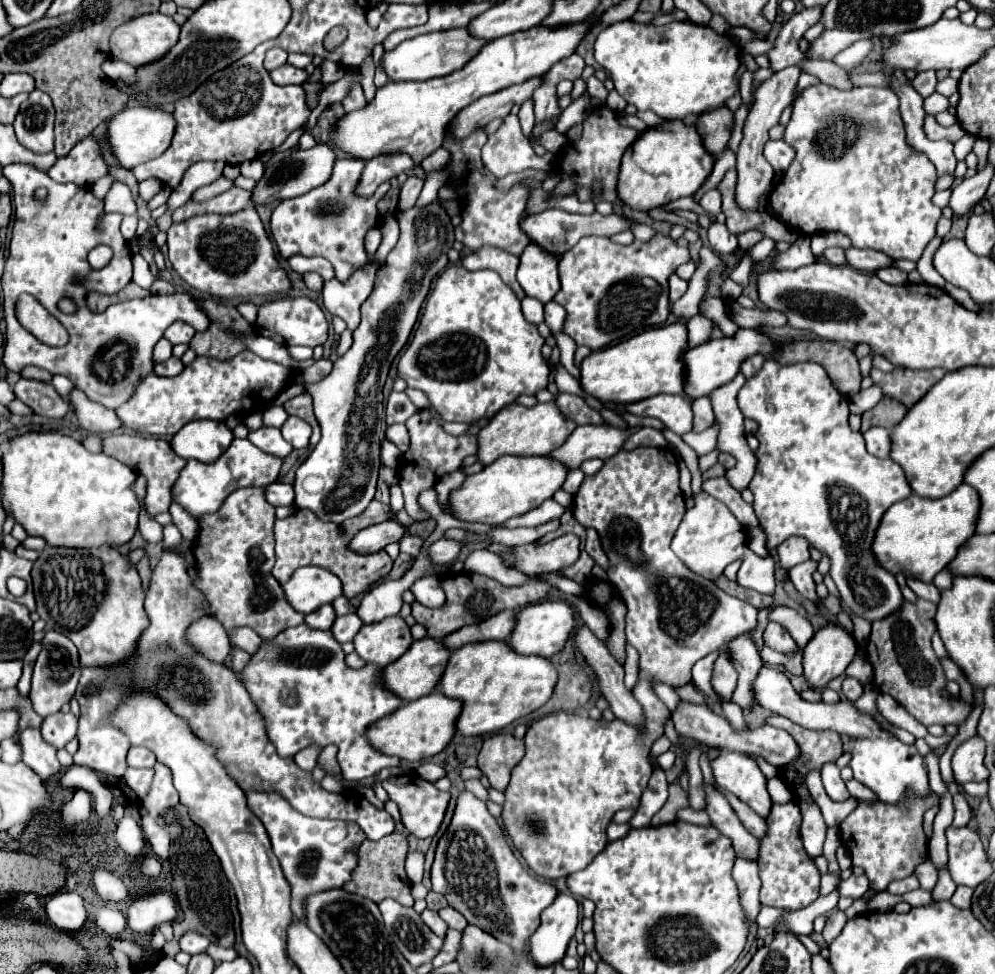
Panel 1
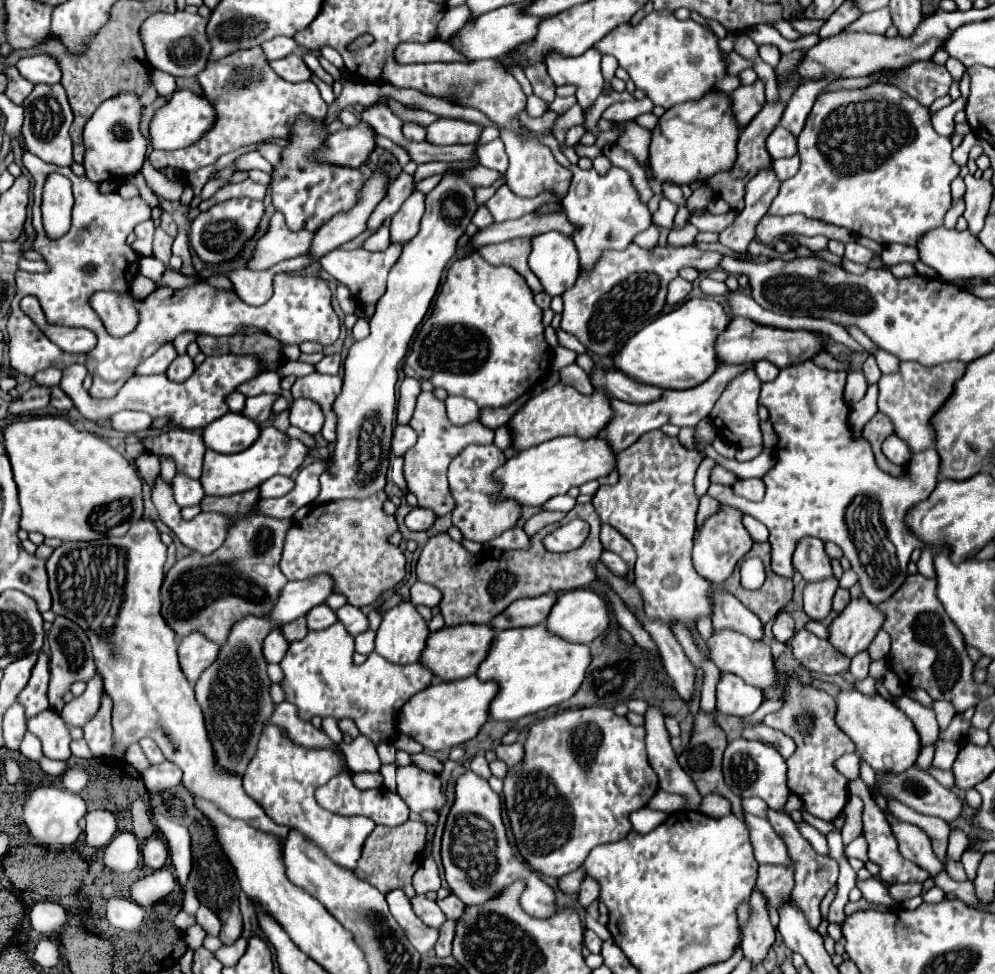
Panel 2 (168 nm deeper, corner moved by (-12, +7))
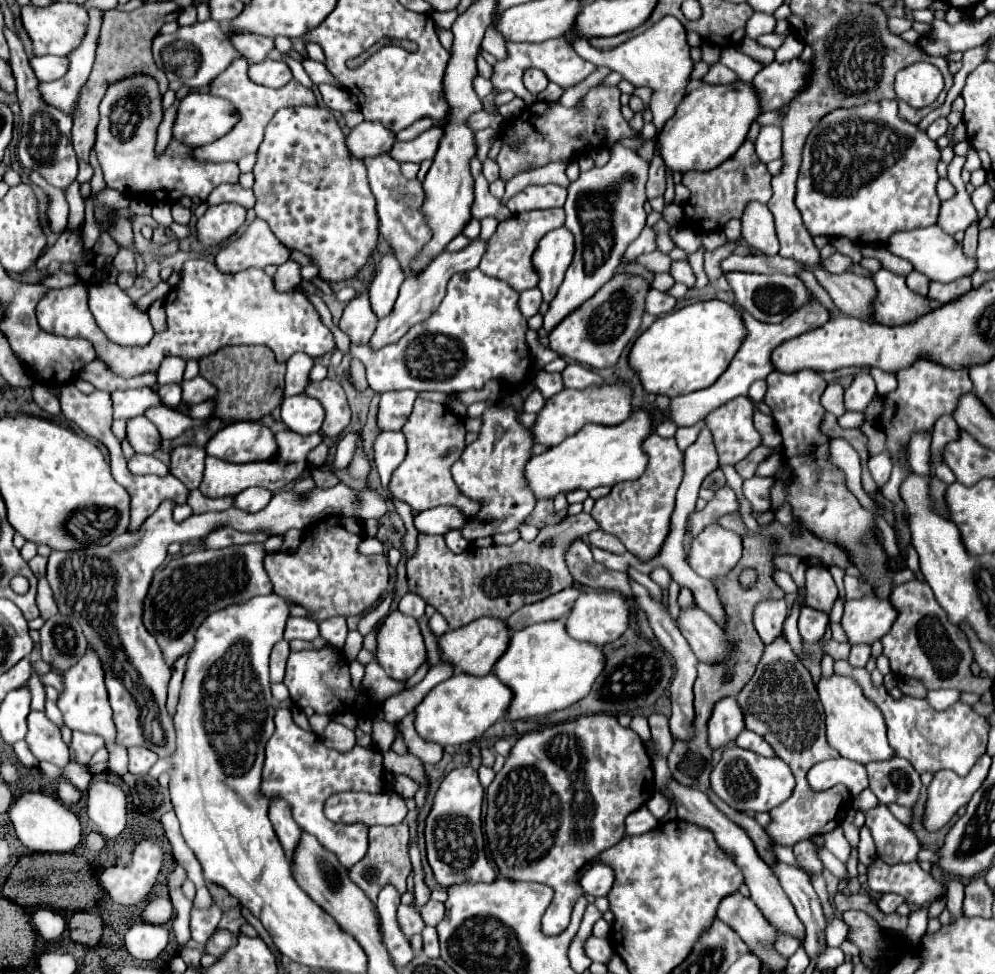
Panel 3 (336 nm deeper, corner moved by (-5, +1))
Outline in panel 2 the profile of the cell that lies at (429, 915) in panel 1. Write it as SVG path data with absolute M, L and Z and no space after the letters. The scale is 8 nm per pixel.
M416 894L414 898L410 898L410 902L412 902L412 910L416 912L416 916L424 924L428 924L432 928L438 928L446 920L446 916L440 912L438 904L432 902L432 900L428 900L424 894Z

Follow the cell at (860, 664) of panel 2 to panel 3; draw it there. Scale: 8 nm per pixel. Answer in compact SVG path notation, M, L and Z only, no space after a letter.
M861 644L861 646L853 646L851 654L849 654L849 664L853 668L865 668L865 664L871 658L871 646L869 644Z

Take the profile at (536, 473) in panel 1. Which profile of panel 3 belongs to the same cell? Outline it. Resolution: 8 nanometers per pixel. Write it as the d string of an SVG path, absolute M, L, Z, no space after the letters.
M645 412L631 414L617 426L591 424L581 428L575 436L549 448L539 456L531 456L525 464L525 480L537 500L555 498L571 490L591 490L597 486L615 486L623 480L635 480L647 466L641 442L649 436L649 416Z

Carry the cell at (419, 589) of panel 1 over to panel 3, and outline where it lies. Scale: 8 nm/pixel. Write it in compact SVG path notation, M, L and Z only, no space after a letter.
M409 592L401 598L401 602L399 602L397 608L399 608L403 614L413 616L413 618L417 618L417 620L425 614L425 602L423 602L423 598L417 596L417 594L409 594Z

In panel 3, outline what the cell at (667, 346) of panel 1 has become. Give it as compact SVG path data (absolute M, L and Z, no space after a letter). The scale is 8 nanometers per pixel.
M721 300L689 304L677 312L659 316L629 350L629 366L637 372L643 388L651 394L681 396L711 386L739 350L745 328L735 306Z

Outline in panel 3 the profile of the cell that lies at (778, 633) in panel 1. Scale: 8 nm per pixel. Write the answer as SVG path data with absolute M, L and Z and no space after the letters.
M763 600L755 610L755 628L765 644L771 644L783 634L783 622L787 618L785 600Z

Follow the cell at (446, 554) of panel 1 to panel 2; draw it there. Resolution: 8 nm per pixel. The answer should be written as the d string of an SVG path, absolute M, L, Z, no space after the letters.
M474 444L464 448L448 468L448 482L452 496L456 500L456 508L452 510L452 522L462 530L466 540L474 542L490 542L500 536L508 528L514 528L518 518L522 516L522 508L514 504L514 500L498 500L500 482L494 478L494 470L506 462L504 452L496 444Z

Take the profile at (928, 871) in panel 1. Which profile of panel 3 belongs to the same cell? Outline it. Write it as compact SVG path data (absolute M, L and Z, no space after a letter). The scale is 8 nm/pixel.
M879 804L877 808L865 812L865 824L871 828L877 856L887 864L917 862L921 844L915 832L903 826L887 806Z

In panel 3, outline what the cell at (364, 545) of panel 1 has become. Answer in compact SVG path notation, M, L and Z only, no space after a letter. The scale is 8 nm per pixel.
M439 506L433 510L423 510L415 514L413 524L419 532L425 534L445 534L449 530L459 530L467 518L461 518L453 506Z

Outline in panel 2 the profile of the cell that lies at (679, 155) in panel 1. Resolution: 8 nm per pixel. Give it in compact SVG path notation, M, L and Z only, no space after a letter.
M720 90L704 94L700 100L684 102L672 106L658 120L652 132L650 144L650 166L654 178L674 184L692 184L696 180L706 180L716 172L732 168L736 162L736 140L742 128L732 116L732 98Z

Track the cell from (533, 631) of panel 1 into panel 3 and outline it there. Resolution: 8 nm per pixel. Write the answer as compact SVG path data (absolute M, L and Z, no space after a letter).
M587 590L575 600L569 616L565 618L565 628L571 638L581 642L591 642L595 646L603 646L607 642L617 640L627 630L627 626L629 626L629 602L619 592L611 594L611 592Z

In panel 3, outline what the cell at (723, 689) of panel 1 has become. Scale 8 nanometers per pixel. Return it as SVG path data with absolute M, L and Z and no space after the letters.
M735 696L721 698L711 714L709 720L709 744L711 748L719 748L729 740L735 740L741 730L745 728L743 710Z

